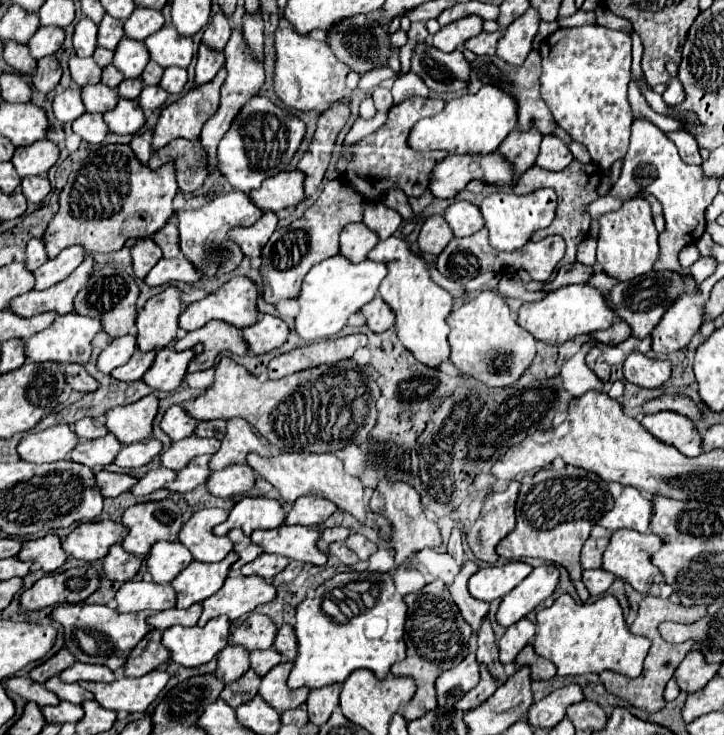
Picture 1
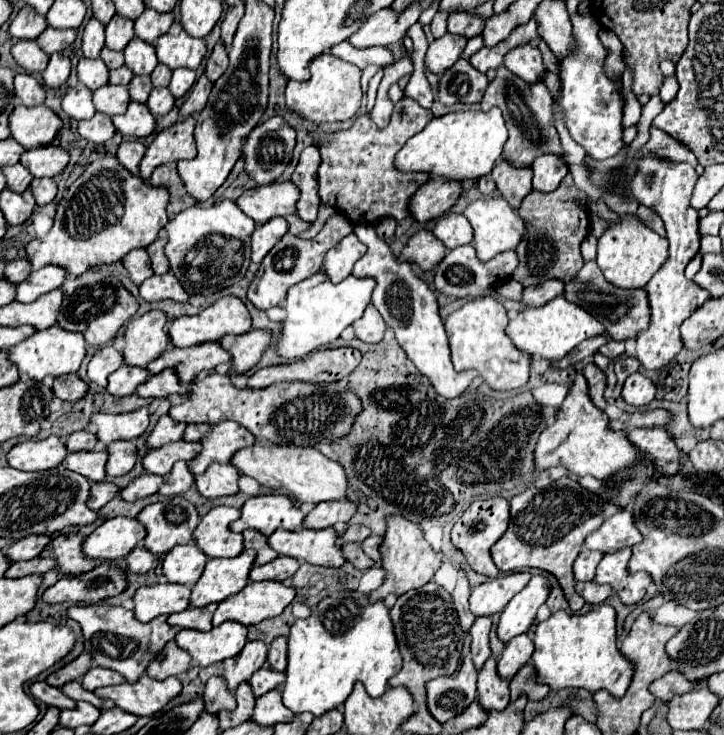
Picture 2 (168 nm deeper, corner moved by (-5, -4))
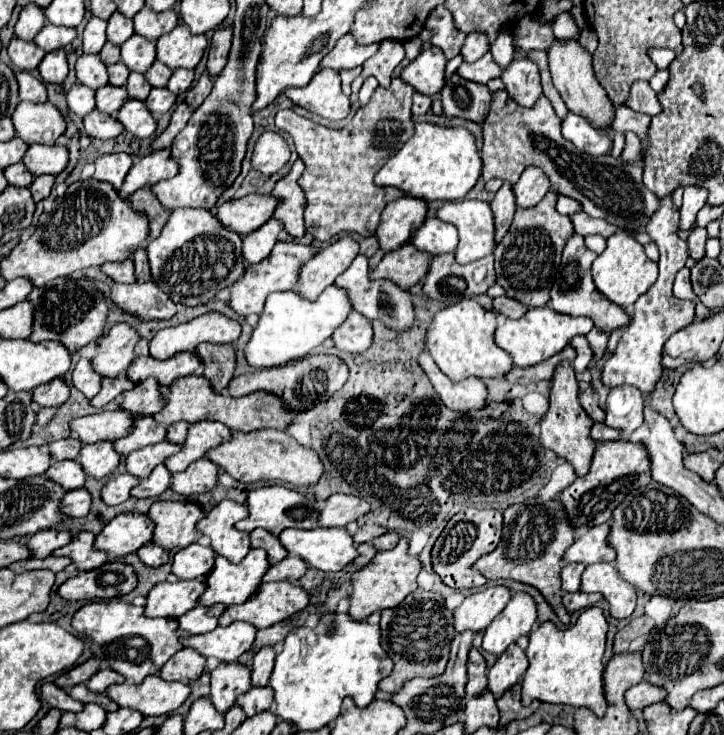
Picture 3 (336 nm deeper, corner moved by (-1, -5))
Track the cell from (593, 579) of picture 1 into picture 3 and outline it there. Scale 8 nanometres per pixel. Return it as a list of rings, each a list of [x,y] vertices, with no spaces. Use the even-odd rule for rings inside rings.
[[[577,590],[577,592],[565,592],[565,596],[563,596],[563,604],[565,604],[567,610],[573,612],[573,610],[589,608],[589,606],[597,604],[601,598],[603,598],[603,596],[599,596],[599,594],[585,594],[585,592]]]

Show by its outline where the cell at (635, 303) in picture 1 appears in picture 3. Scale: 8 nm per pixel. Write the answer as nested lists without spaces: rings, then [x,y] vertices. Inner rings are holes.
[[[573,234],[571,240],[567,240],[567,246],[563,250],[563,260],[555,278],[555,284],[551,288],[551,300],[549,306],[557,312],[569,314],[569,316],[589,316],[595,322],[595,328],[601,332],[613,332],[617,328],[623,328],[631,324],[631,316],[625,308],[619,308],[617,304],[611,304],[591,280],[591,262],[595,260],[595,252],[587,250],[583,244],[583,238],[579,234]]]

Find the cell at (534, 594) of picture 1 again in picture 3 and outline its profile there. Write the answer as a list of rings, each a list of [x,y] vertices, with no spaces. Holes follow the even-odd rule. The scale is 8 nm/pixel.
[[[517,592],[505,610],[489,624],[483,636],[483,650],[501,654],[509,644],[517,642],[523,634],[529,634],[537,620],[537,604],[531,594]]]

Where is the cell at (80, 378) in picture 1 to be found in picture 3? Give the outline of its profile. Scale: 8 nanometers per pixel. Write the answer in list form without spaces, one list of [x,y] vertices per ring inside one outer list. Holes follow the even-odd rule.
[[[55,378],[33,390],[33,400],[39,402],[41,406],[61,406],[63,402],[67,402],[69,396],[71,390],[63,378]]]

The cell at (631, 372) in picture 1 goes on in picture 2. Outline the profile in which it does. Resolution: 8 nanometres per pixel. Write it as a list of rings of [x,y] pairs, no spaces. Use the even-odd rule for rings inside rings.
[[[633,373],[625,381],[621,397],[623,397],[623,401],[627,405],[643,407],[643,405],[647,405],[647,403],[651,403],[655,399],[655,393],[657,393],[657,387],[655,387],[655,383],[651,379],[647,379],[641,373]]]

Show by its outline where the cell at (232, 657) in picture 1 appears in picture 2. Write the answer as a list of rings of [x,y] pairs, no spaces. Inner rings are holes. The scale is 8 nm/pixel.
[[[211,677],[201,697],[211,715],[219,715],[219,711],[235,711],[235,697],[227,687],[223,687],[223,677]]]

